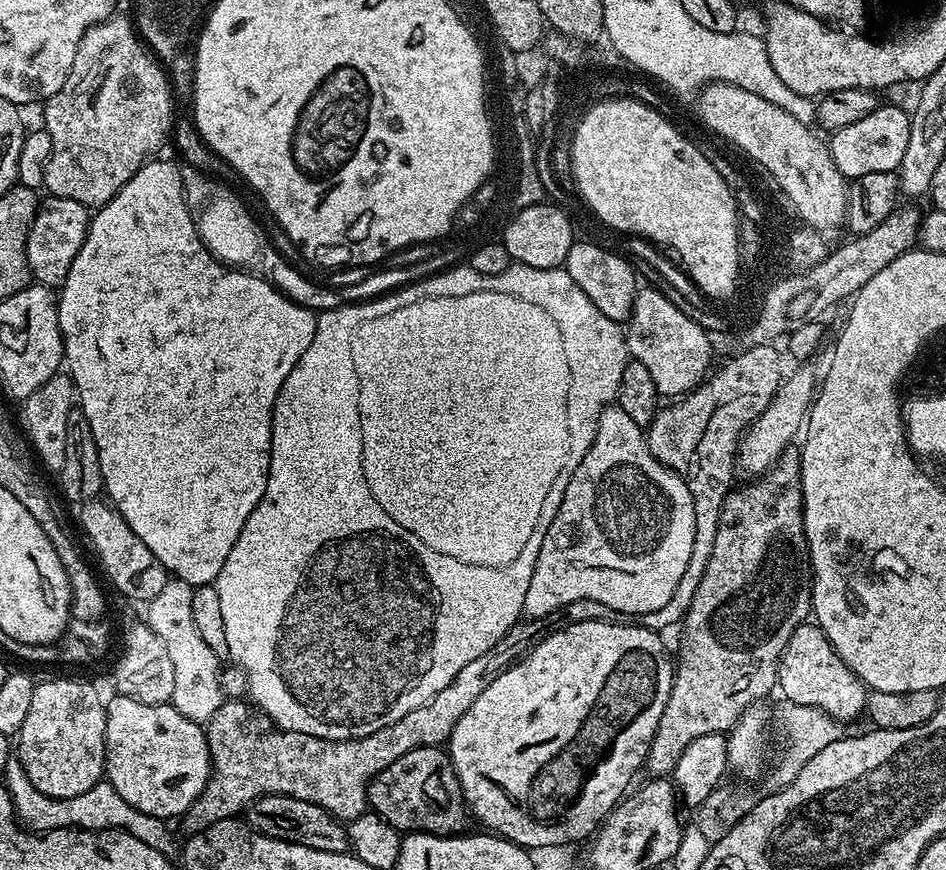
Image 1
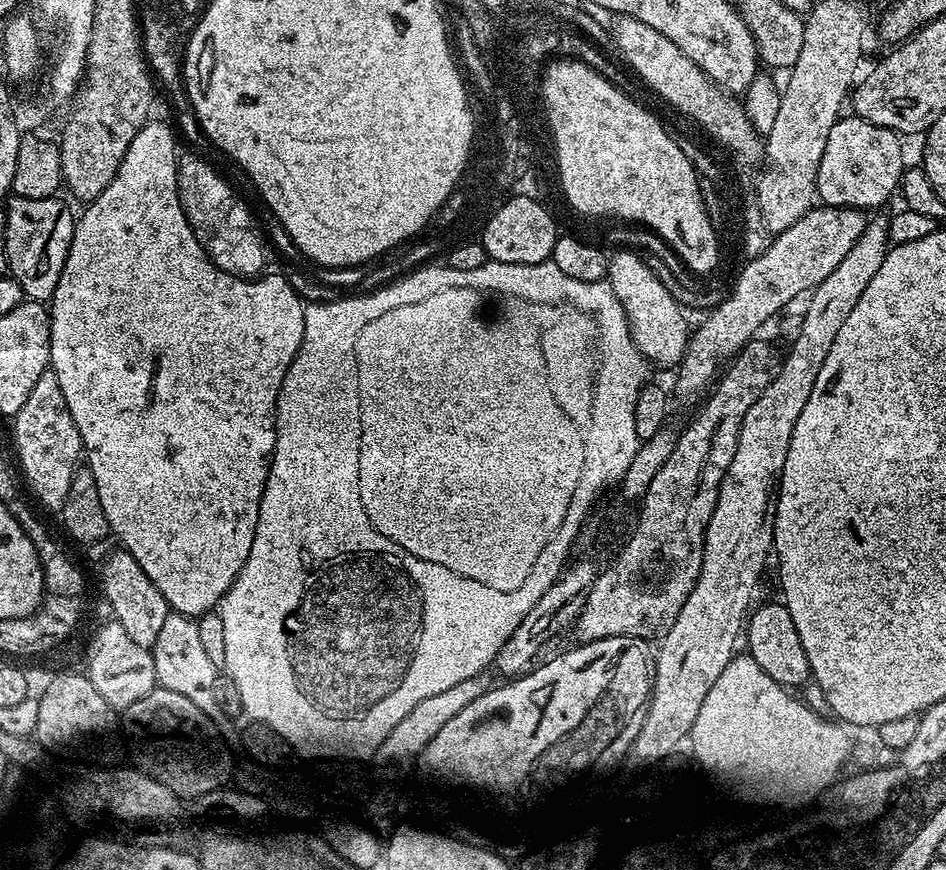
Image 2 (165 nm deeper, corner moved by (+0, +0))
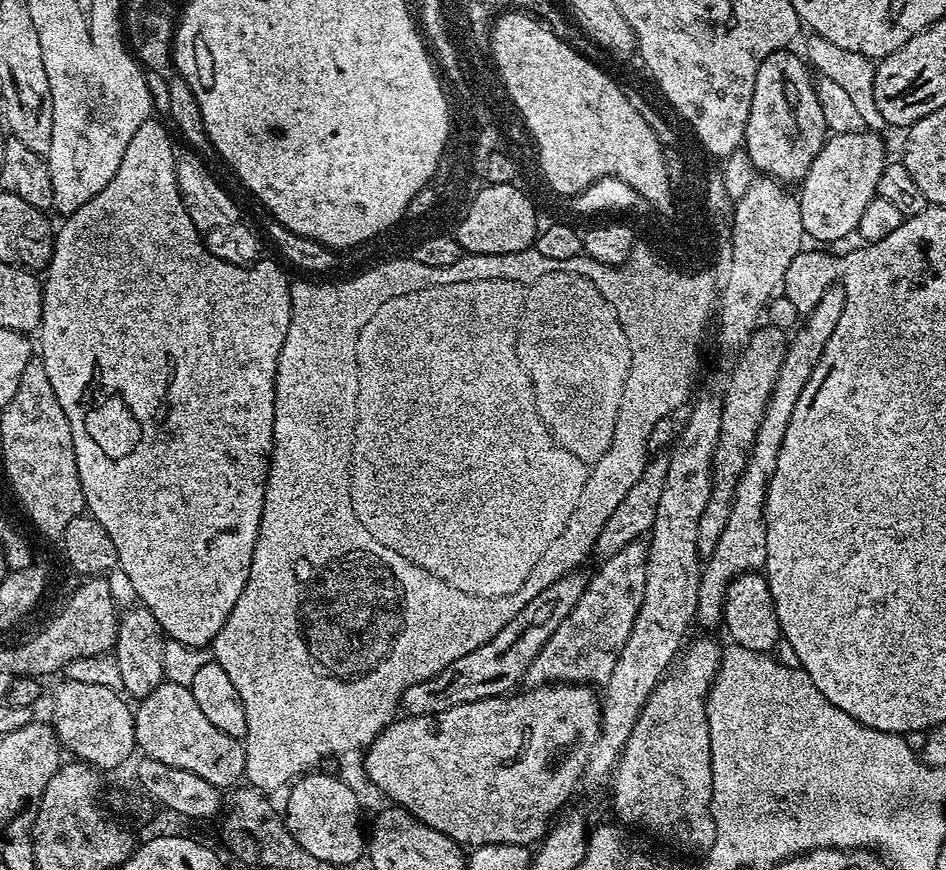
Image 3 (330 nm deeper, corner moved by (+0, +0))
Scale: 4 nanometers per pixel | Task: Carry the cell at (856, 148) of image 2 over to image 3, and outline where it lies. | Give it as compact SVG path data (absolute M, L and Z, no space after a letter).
M875 131L832 134L810 162L810 170L799 185L798 199L805 237L816 240L844 240L856 232L866 206L877 196L878 178L889 163L884 144Z

